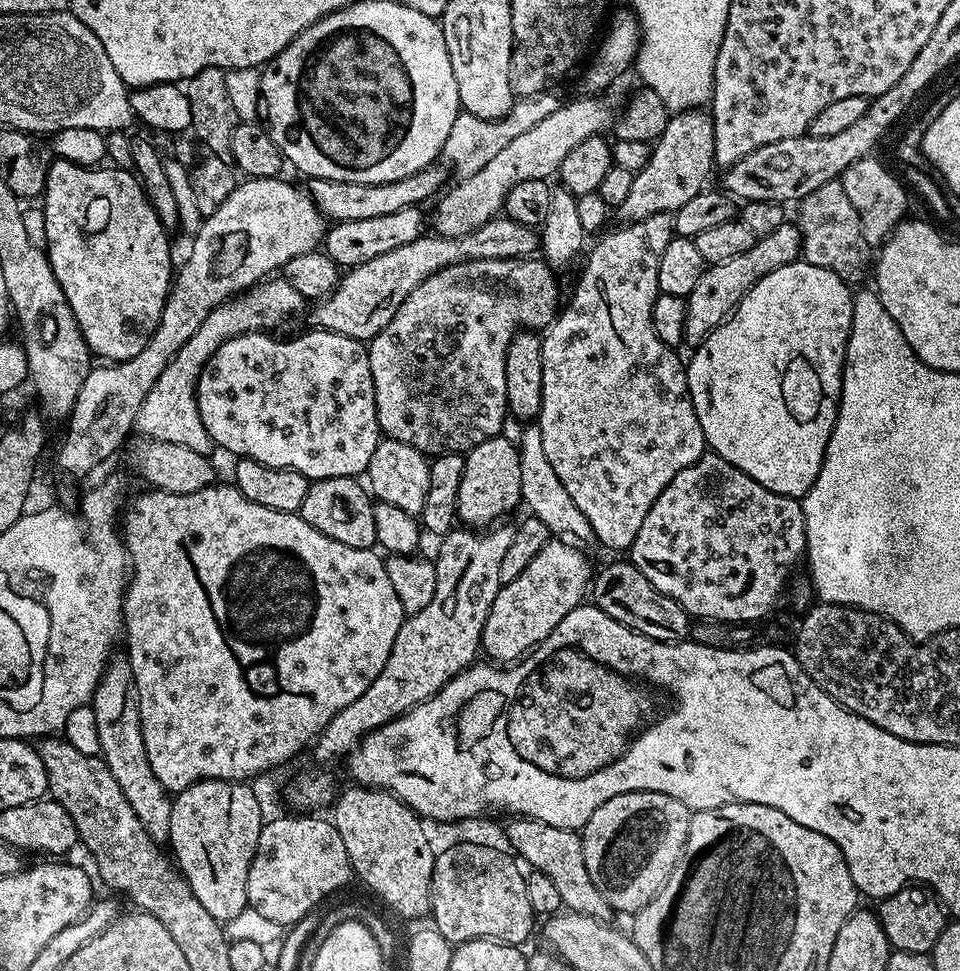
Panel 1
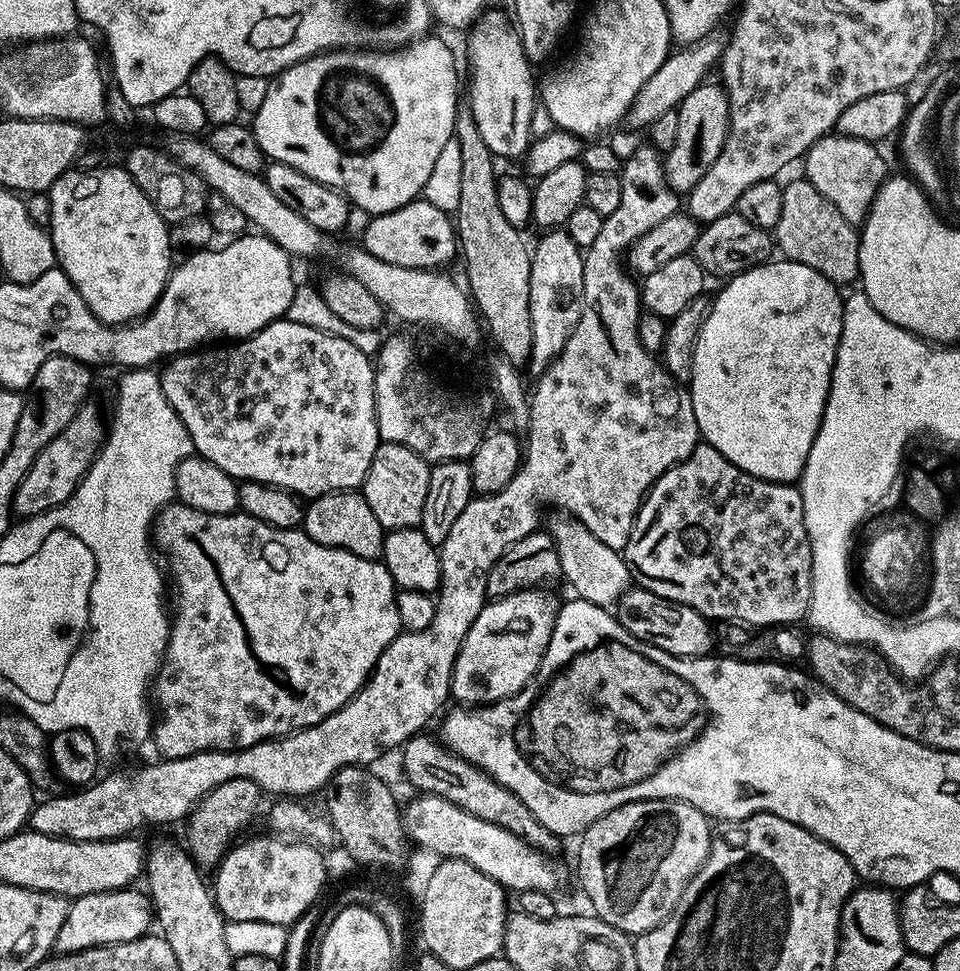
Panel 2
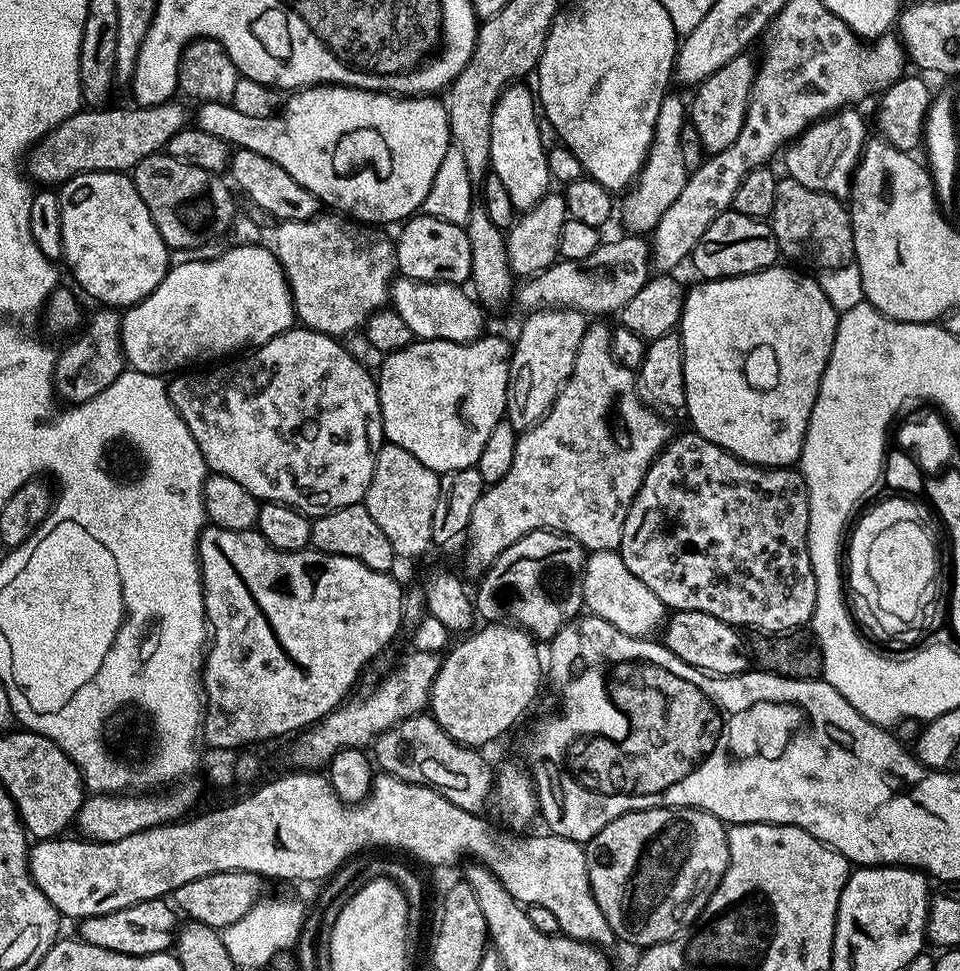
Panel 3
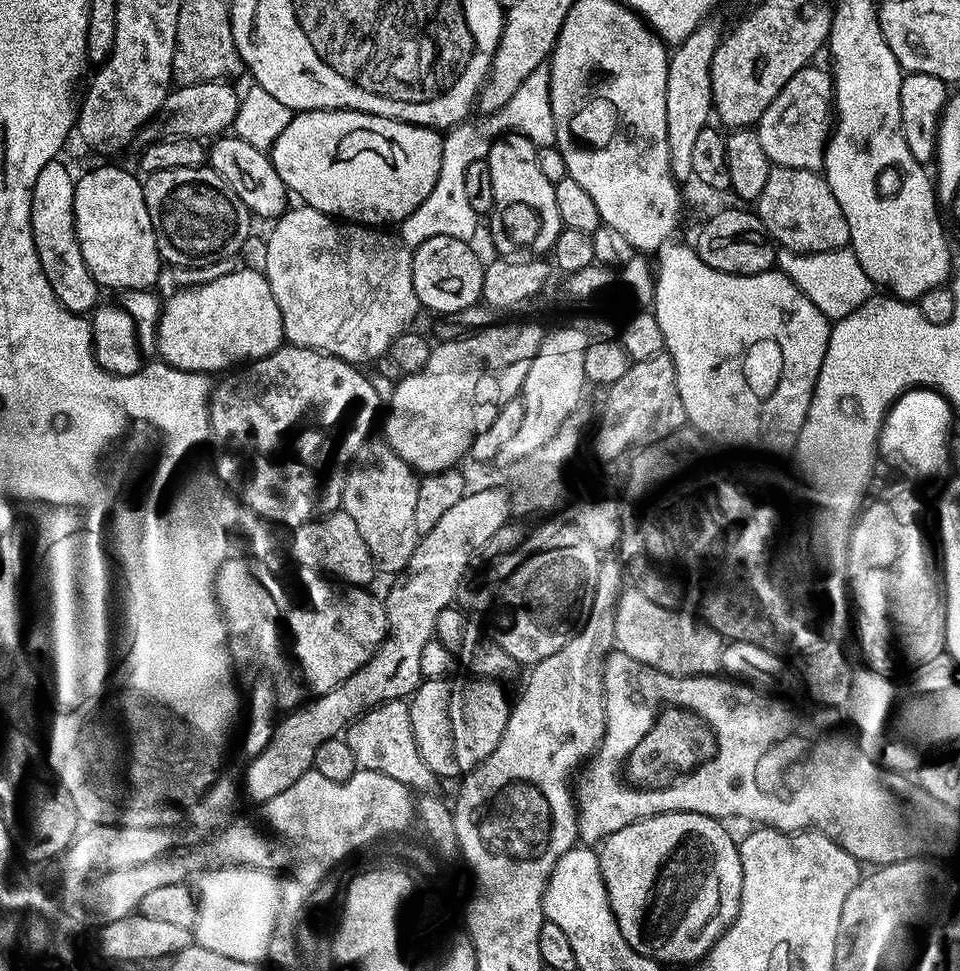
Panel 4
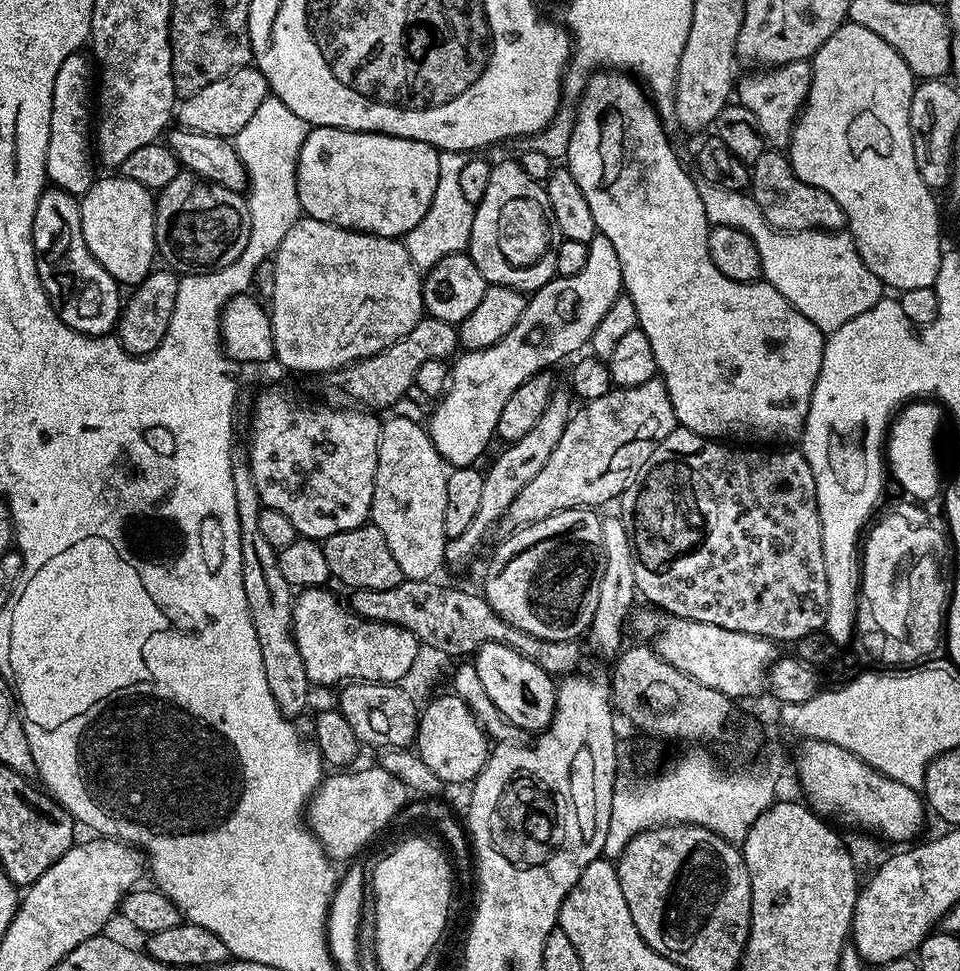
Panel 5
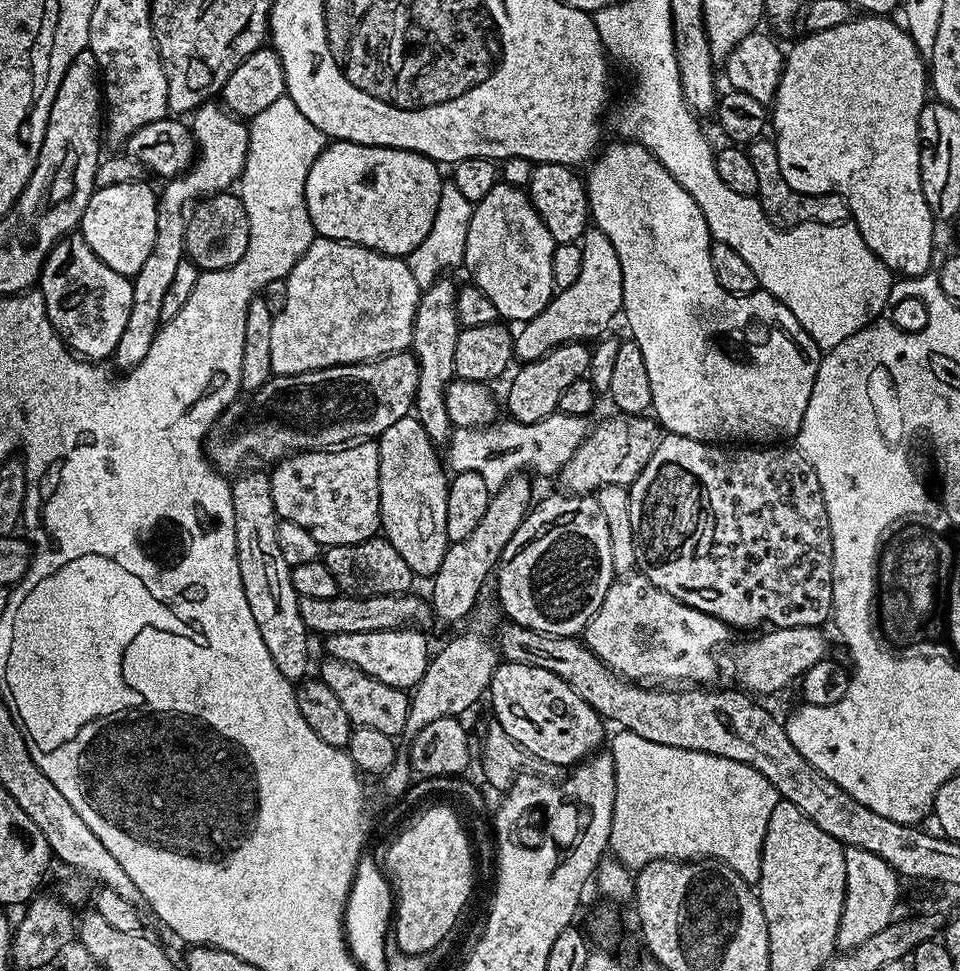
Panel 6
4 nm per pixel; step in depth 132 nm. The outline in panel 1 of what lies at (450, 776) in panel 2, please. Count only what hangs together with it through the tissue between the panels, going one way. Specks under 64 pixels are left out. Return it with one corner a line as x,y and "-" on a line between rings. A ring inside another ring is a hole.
517,816
507,822
509,824
504,828
504,836
508,839
509,844
507,847
525,865
528,863
527,867
531,871
546,874
546,878
550,878
550,882
554,882
554,887
558,889
558,895
562,897
564,908
567,911
594,916
602,921
609,919
610,909
606,898
602,898
602,890
598,890
598,886
594,886
594,881
590,879
590,870
586,870
584,842
579,831
558,826
546,826
546,822
538,822
528,816

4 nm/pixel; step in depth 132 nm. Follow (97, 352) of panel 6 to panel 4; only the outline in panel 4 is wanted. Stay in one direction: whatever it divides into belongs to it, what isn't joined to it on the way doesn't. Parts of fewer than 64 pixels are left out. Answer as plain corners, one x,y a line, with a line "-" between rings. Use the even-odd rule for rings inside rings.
57,158
42,166
38,178
34,182
32,201
30,202
30,226
34,238
34,250
38,250
38,262
42,262
42,270
46,274
46,282
50,282
50,290
66,306
66,310
88,314
95,309
101,299
102,292
96,279
86,266
86,258
82,258
82,250
76,233
74,218
74,190
77,177

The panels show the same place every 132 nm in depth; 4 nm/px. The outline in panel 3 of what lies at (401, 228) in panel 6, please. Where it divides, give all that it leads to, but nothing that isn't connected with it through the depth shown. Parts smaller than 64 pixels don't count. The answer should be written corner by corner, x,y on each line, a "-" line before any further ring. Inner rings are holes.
315,84
312,88
293,91
282,107
271,116
242,114
231,103
206,100
194,112
195,127
222,138
233,149
245,148
278,162
294,182
314,194
321,205
357,222
397,220
403,222
423,205
434,174
446,158
452,135
448,129
448,110
435,95
393,96
390,92
371,92
348,88
345,84

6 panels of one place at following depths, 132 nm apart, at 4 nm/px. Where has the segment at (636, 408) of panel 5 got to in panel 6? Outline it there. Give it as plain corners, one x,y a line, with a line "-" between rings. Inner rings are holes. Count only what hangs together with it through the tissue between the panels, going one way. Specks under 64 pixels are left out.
612,414
609,420
593,427
581,442
573,457
558,473
558,480
565,493
595,494
606,486
630,486
640,471
650,462
654,450
660,445
662,429
651,415
626,416

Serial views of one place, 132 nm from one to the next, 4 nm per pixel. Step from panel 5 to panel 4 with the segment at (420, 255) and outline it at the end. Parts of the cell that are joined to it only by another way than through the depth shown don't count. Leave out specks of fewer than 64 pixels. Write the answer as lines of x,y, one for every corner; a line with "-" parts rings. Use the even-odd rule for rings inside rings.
508,108
483,115
480,119
469,118
463,124
455,124
443,133
442,166
438,170
438,182
434,182
434,190
426,194
426,198
405,220
398,225
400,241
407,248
417,248
426,238
458,238
459,240
475,241
476,211
466,199
466,170
473,162
487,160
492,143
508,133

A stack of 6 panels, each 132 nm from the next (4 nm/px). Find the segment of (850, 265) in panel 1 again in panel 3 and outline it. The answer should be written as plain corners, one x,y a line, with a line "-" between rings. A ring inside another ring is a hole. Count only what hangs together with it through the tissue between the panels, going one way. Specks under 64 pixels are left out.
780,178
770,223
781,257
793,265
823,274
855,261
852,213
845,201
838,200
835,196
810,190
810,186
802,186
802,182

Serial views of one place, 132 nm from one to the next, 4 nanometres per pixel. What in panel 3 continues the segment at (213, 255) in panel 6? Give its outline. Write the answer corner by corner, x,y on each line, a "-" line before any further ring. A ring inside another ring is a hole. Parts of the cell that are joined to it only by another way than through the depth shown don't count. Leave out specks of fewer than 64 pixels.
167,151
142,158
142,162
130,169
130,175
142,202
146,202
146,210
150,210
150,218
154,218
154,226
158,226
158,234
162,234
169,249
196,248
219,241
238,215
232,201
233,189
227,179
214,172
198,170
198,166
178,162
178,158
170,158

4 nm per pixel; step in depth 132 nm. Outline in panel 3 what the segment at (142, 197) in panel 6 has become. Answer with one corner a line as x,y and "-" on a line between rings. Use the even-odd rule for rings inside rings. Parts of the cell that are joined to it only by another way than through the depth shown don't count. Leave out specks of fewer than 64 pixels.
122,172
78,174
59,185
58,192
64,247
62,260
68,263
76,279
75,287
90,299
97,300
97,305
113,310
127,310
145,300
168,272
170,249
162,234
158,234
158,226
154,226
154,218
150,218
150,210
146,210
146,202
142,202
133,186
131,175

